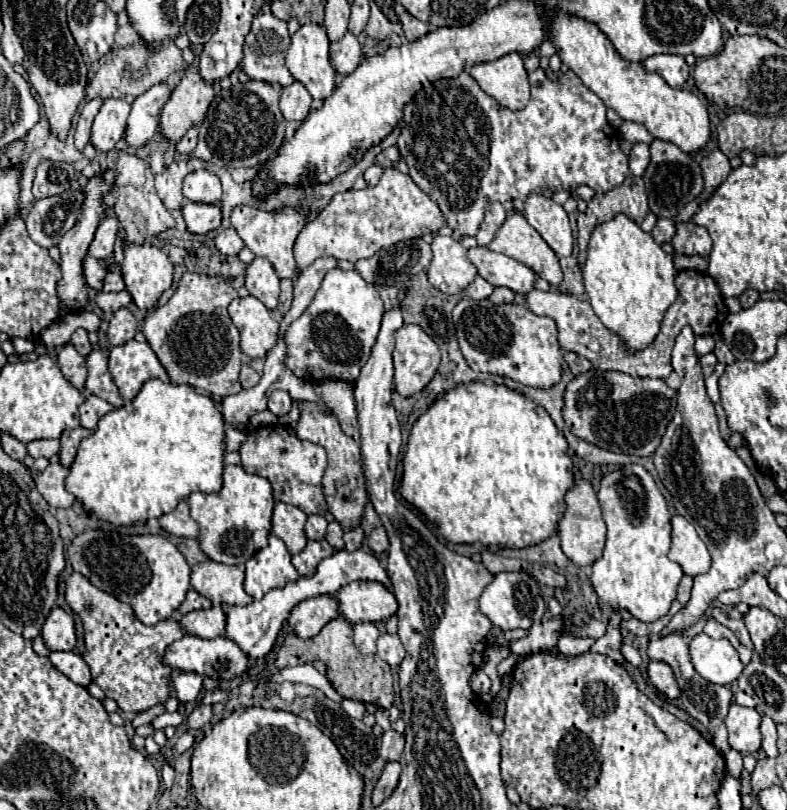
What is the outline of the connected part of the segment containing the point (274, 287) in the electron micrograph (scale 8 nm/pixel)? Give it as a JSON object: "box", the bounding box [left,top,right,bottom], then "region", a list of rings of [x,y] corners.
{"box":[245,258,279,310],"region":[[[255,258],[247,266],[245,288],[251,292],[251,296],[259,298],[269,310],[273,310],[277,306],[279,276],[275,274],[275,268],[267,258]]]}

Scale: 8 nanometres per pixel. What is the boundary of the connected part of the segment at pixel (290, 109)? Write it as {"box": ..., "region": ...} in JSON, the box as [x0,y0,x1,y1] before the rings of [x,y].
{"box":[279,82,311,122],"region":[[[293,82],[291,86],[283,88],[279,106],[281,106],[281,112],[283,112],[285,120],[303,122],[307,118],[307,114],[309,114],[311,94],[307,92],[307,88],[301,82]]]}

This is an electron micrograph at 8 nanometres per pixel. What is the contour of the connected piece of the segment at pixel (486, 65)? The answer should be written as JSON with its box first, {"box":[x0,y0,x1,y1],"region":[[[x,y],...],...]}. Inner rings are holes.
{"box":[471,52,529,110],"region":[[[517,52],[505,54],[493,62],[481,62],[471,68],[471,76],[485,94],[509,110],[521,110],[529,102],[529,82],[523,60]]]}

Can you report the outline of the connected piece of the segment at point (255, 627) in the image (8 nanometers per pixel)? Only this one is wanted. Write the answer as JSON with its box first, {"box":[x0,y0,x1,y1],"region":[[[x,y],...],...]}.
{"box":[225,550,389,658],"region":[[[339,550],[333,556],[319,562],[315,574],[299,576],[295,582],[289,582],[285,588],[269,590],[261,600],[253,600],[247,606],[227,608],[227,632],[225,634],[227,634],[227,638],[231,638],[239,646],[243,646],[243,650],[247,650],[247,654],[251,654],[253,658],[265,658],[273,650],[285,620],[289,618],[291,610],[299,602],[303,602],[311,596],[319,596],[319,594],[337,594],[343,586],[351,584],[355,580],[377,580],[377,582],[389,584],[387,572],[379,564],[379,560],[375,558],[373,552],[369,552],[369,550],[355,550],[355,552]]]}

